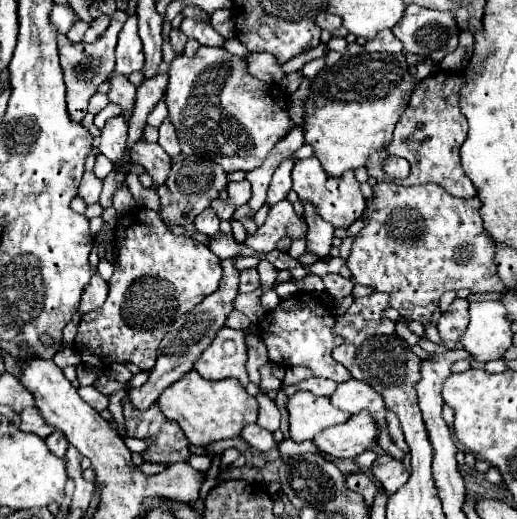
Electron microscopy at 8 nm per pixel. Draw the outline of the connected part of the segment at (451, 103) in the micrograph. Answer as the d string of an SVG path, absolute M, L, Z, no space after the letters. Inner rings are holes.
M439 70L435 74L429 74L421 82L417 82L409 106L405 108L403 116L399 118L393 140L385 150L371 152L369 162L365 164L369 176L373 176L377 182L393 182L391 176L385 176L381 170L381 162L387 156L401 156L411 164L411 172L405 180L395 180L403 186L417 186L417 184L429 184L435 182L441 188L445 188L455 198L473 198L477 194L473 182L465 176L459 162L459 148L467 138L467 118L459 110L459 88L463 86L463 76L451 74L445 70ZM409 134L409 142L403 142L403 138Z

